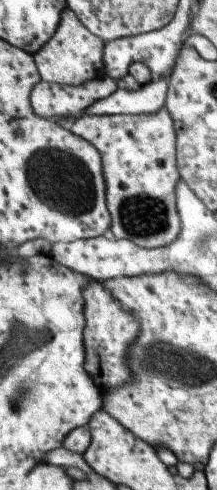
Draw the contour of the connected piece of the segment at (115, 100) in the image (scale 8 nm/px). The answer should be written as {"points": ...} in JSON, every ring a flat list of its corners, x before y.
{"points":[[164,76,154,78,136,91,118,88,110,97,94,104,87,114,157,114,166,108,168,90,169,79]]}

